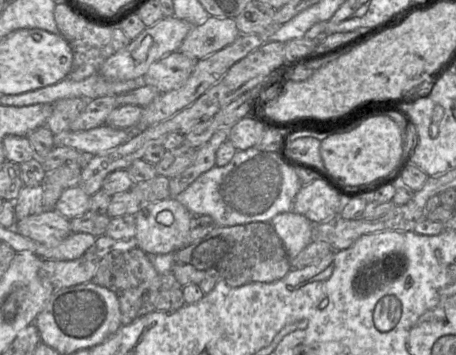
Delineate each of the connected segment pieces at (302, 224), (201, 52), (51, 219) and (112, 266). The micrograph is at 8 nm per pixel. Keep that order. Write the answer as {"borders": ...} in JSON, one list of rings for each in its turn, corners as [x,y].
{"borders":[[[[283,212],[274,216],[270,223],[281,239],[289,259],[296,257],[313,241],[314,224],[301,214]]],[[[209,17],[205,23],[191,29],[177,51],[193,59],[203,59],[233,43],[239,35],[234,19]]],[[[48,209],[16,221],[14,229],[33,241],[49,246],[59,244],[72,233],[69,219],[56,210]]],[[[138,247],[106,254],[100,261],[91,282],[106,287],[117,295],[120,302],[122,325],[130,324],[155,311],[156,301],[161,291],[160,274],[154,268],[148,254]]]]}

